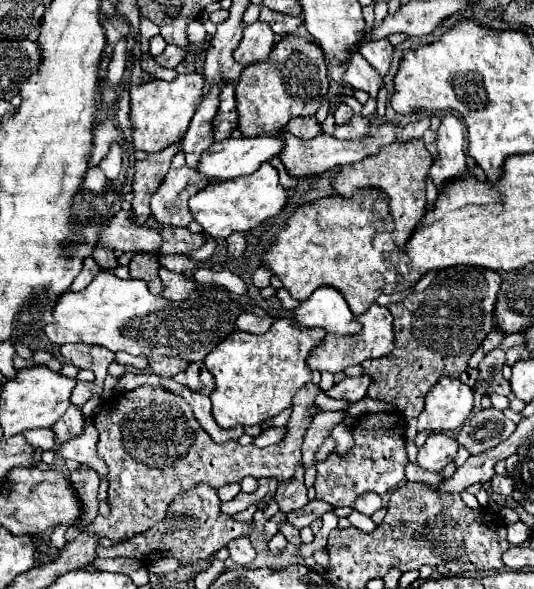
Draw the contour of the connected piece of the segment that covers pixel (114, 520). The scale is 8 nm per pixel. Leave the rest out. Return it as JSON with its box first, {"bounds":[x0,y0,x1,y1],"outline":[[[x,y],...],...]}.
{"bounds":[82,383,320,543],"outline":[[[312,383],[304,385],[304,389],[296,393],[292,415],[286,423],[288,435],[278,445],[266,449],[258,449],[256,445],[242,447],[238,441],[214,443],[198,425],[190,405],[180,395],[162,387],[142,385],[104,401],[100,409],[102,415],[94,415],[94,425],[100,431],[96,453],[106,461],[110,471],[110,517],[96,517],[96,521],[86,525],[82,531],[92,533],[98,539],[108,537],[112,543],[120,543],[148,531],[158,521],[162,521],[174,497],[194,489],[200,483],[206,483],[212,489],[220,489],[228,483],[240,483],[246,475],[256,479],[290,479],[296,463],[302,459],[302,435],[312,421],[308,407],[314,403],[318,393],[320,387]]]}

